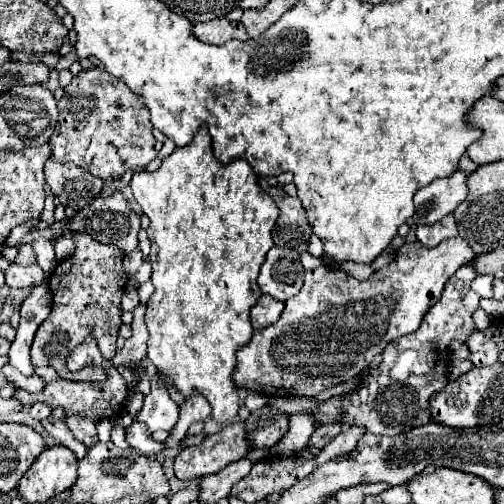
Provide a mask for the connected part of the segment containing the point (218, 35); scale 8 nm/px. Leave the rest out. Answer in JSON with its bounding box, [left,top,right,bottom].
[192,17,248,45]

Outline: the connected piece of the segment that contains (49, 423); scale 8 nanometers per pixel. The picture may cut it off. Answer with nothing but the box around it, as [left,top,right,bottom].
[42,417,88,459]

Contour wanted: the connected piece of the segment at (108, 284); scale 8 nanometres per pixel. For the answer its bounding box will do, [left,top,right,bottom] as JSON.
[30,233,128,379]

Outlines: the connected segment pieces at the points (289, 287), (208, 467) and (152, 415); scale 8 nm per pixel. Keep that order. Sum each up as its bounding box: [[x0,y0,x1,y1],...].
[[256,247,304,301],[174,421,248,481],[138,379,178,431]]

